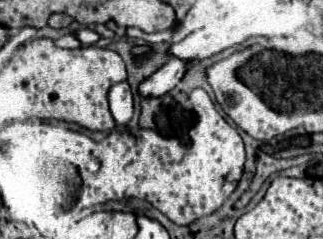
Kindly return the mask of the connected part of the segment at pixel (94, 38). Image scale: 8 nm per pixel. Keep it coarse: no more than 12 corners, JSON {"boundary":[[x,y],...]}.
{"boundary":[[77,29],[83,45],[95,45],[101,35],[93,29]]}

